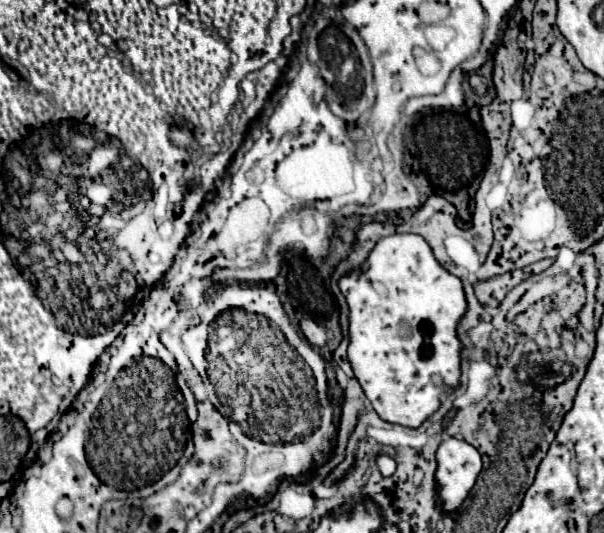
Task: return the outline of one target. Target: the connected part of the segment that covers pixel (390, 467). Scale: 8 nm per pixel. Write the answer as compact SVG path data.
M385 454L377 456L377 466L379 466L381 476L391 476L395 472L395 460L389 458L389 456L385 456Z

